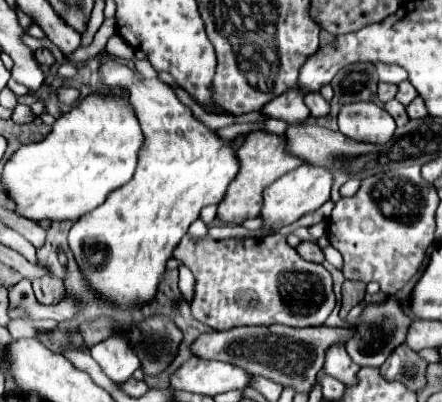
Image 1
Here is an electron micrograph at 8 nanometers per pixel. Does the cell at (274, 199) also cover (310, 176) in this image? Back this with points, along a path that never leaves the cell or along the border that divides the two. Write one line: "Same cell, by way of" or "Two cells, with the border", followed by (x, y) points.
Same cell, by way of (292, 192)

